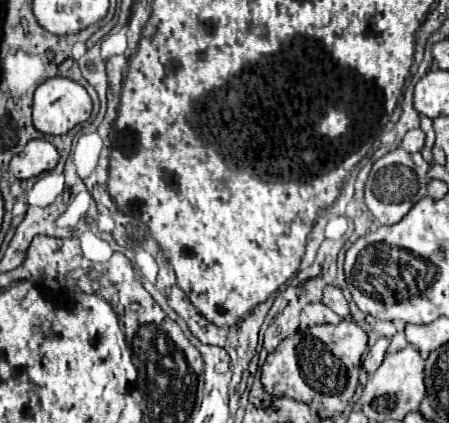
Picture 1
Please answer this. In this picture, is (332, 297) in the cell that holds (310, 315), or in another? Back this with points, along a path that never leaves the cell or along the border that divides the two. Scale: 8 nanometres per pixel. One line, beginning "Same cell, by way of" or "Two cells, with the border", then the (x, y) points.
Two cells, with the border (322, 302), (329, 309), (331, 309), (331, 311), (334, 311), (339, 317), (341, 317), (342, 320)

